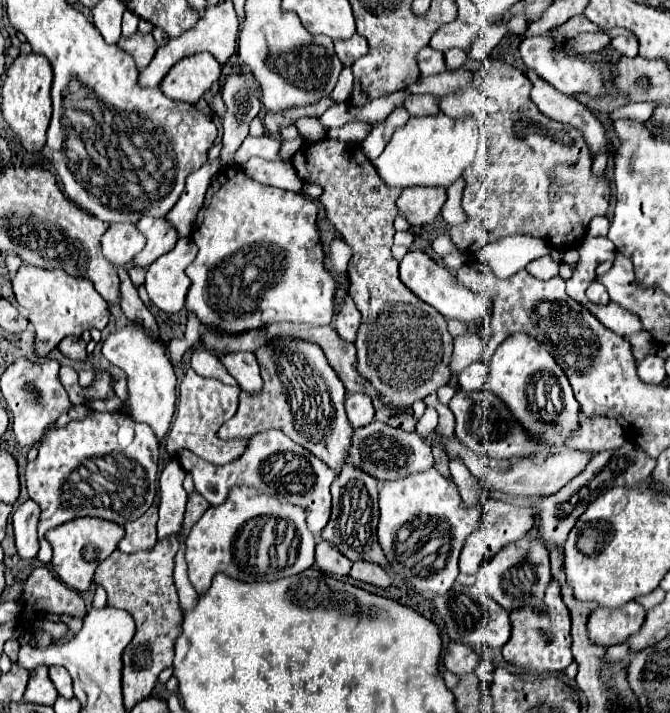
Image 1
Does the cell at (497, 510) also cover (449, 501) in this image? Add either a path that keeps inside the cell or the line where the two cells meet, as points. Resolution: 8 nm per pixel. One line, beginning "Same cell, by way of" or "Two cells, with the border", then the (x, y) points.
Two cells, with the border (460, 574), (458, 562), (463, 545), (481, 524), (484, 511), (483, 499)

